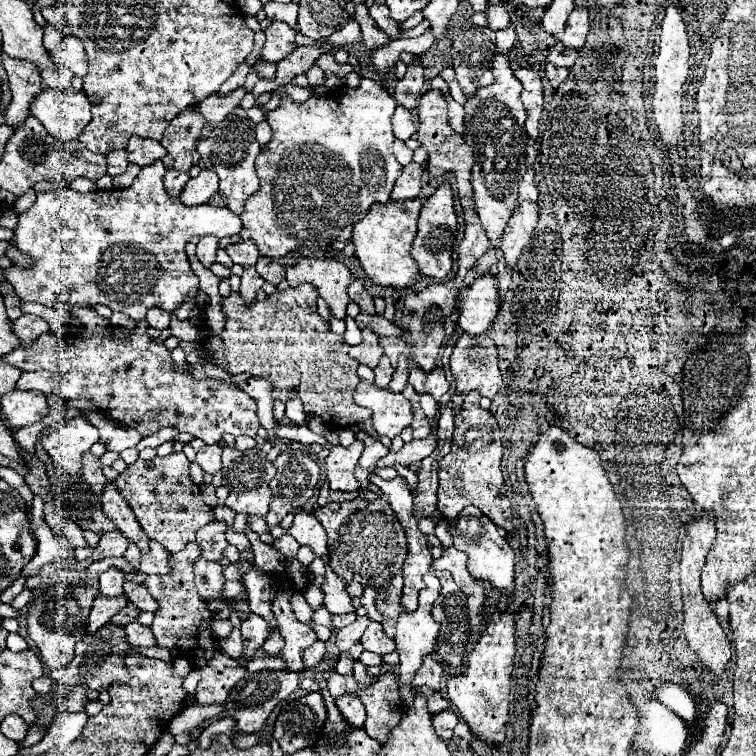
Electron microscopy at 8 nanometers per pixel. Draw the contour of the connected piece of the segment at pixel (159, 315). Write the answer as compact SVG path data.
M150 308L148 310L148 316L146 316L146 322L150 328L158 328L158 330L164 330L170 326L170 314L162 308Z

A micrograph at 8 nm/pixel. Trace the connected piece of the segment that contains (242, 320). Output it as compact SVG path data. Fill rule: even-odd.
M300 284L298 288L286 288L284 292L274 292L266 300L254 300L250 306L244 306L240 294L230 294L230 298L222 300L222 310L226 314L226 328L222 332L224 354L228 358L228 372L242 374L250 372L254 378L266 378L274 384L272 398L274 400L288 400L290 392L296 392L304 404L304 412L308 416L318 416L328 424L338 426L352 426L366 418L370 418L368 408L356 406L352 392L358 384L358 362L348 356L348 344L344 344L342 336L332 334L330 324L320 318L316 312L316 288L312 284Z

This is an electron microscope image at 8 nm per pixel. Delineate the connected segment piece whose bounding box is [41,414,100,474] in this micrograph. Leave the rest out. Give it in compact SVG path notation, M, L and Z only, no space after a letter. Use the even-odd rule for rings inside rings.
M84 414L74 416L62 428L55 428L41 439L42 448L50 458L70 474L78 474L82 468L82 454L98 442L98 428L94 428Z

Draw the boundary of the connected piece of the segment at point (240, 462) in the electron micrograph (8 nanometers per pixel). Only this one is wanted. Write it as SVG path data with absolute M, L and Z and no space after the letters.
M224 446L222 452L222 486L228 488L230 496L226 498L226 506L230 506L236 512L242 514L256 514L256 516L266 516L270 502L272 502L272 492L268 488L270 480L274 478L274 464L266 458L266 454L258 448L254 450L236 450L232 446Z

